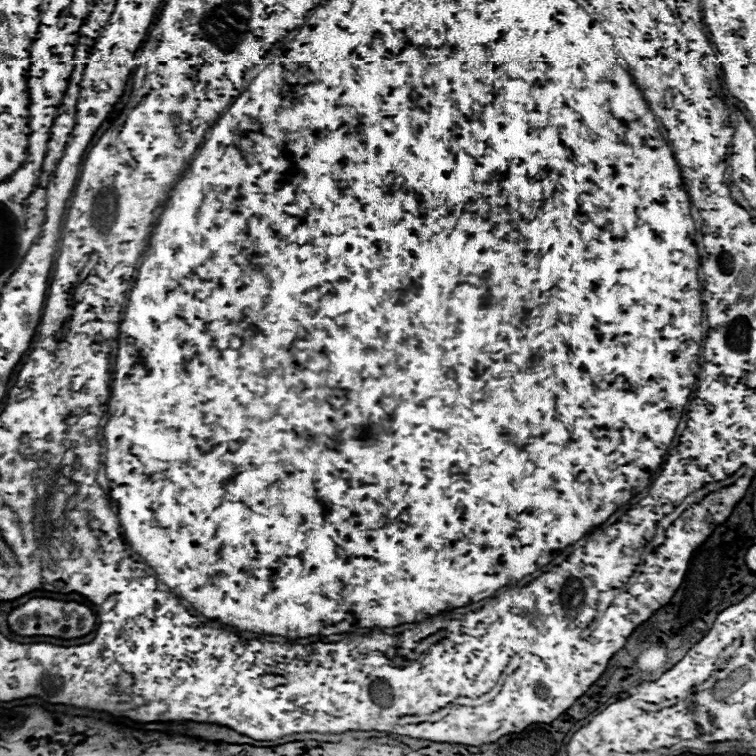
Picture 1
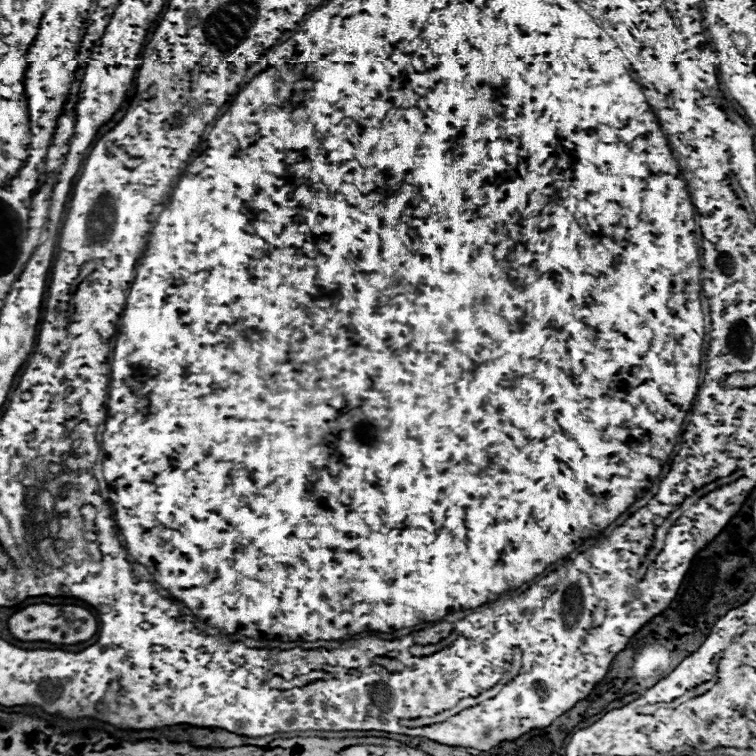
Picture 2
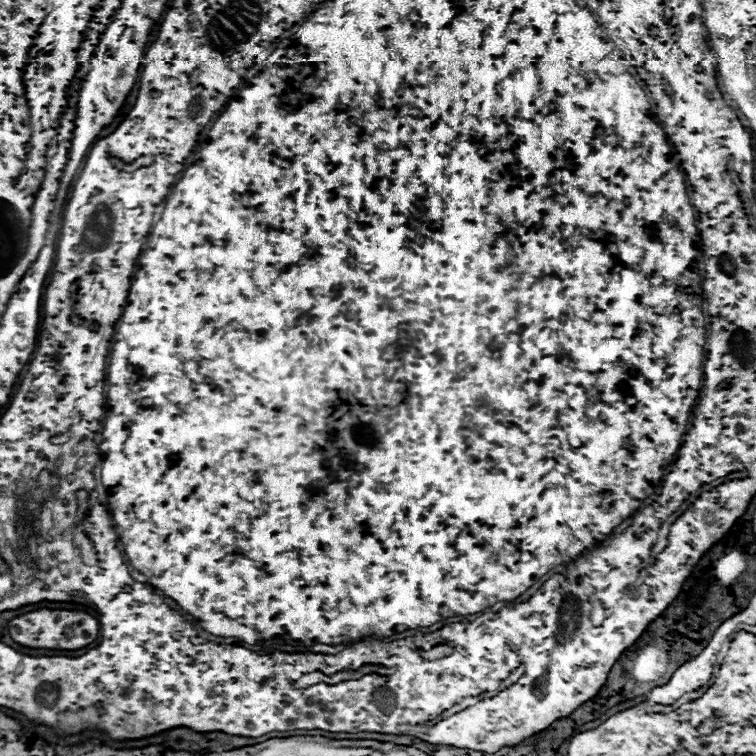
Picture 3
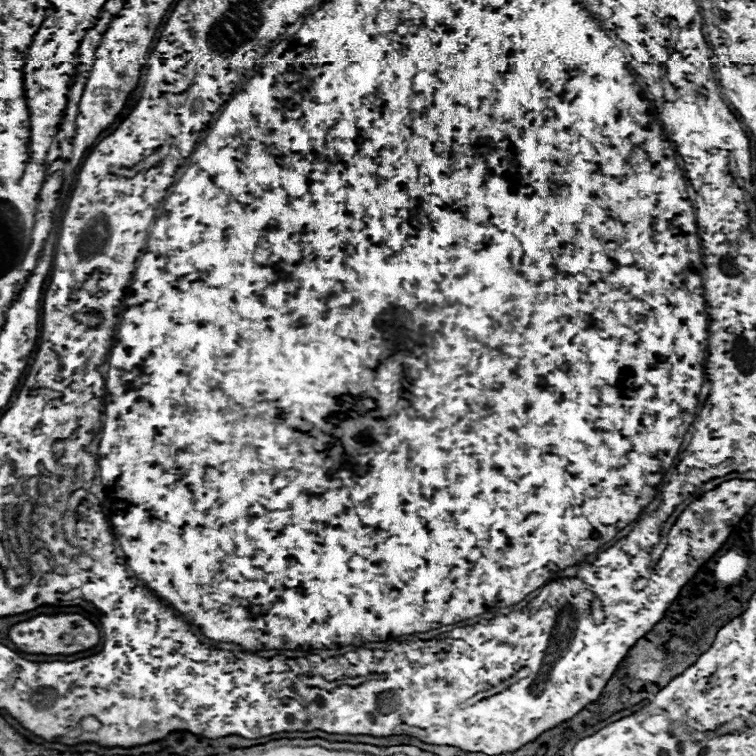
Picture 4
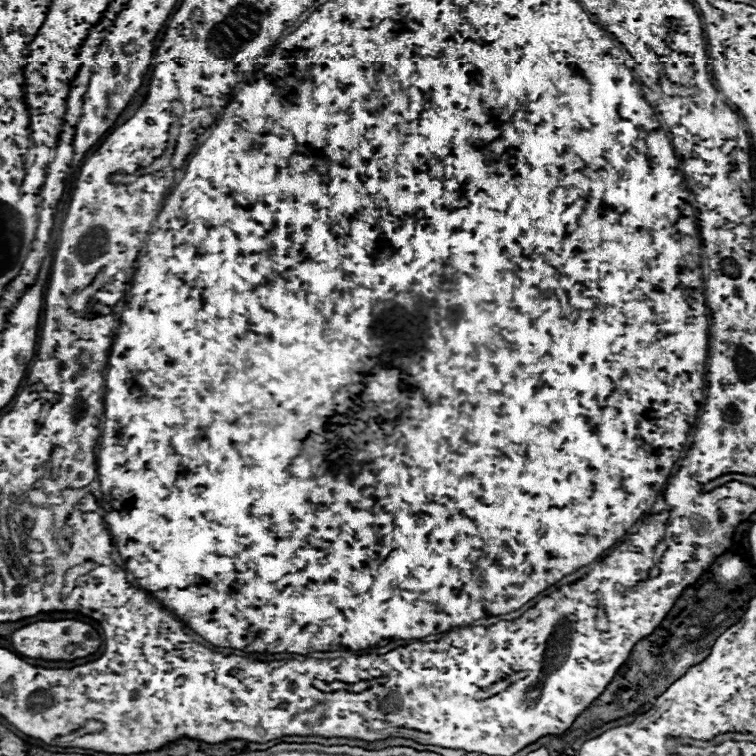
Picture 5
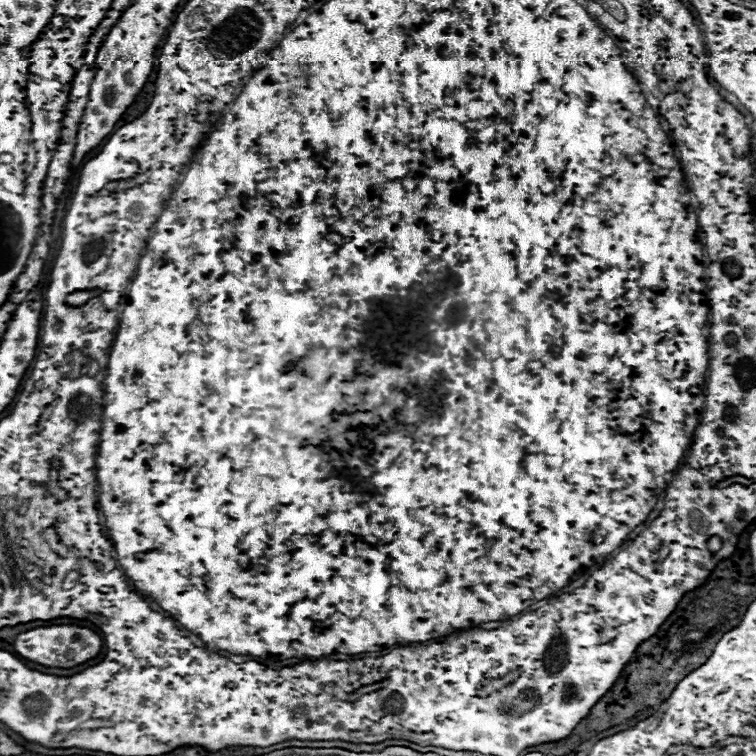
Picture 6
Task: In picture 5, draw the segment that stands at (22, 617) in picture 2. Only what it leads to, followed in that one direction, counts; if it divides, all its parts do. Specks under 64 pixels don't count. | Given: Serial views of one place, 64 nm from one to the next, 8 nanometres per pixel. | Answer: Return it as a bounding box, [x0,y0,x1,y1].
[12,620,102,660]

